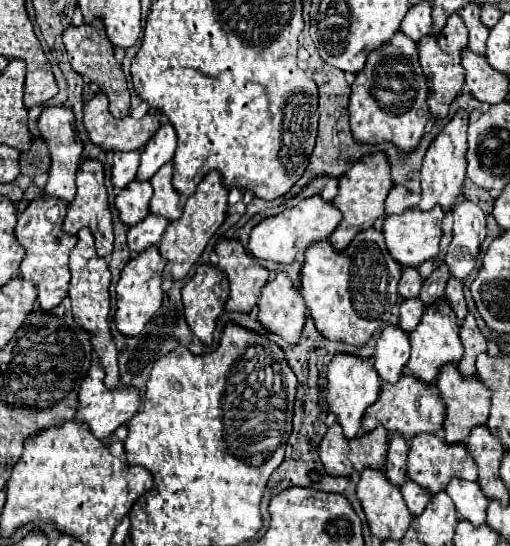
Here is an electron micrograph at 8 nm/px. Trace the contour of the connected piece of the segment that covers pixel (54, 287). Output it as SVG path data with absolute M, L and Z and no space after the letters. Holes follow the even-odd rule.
M40 195L34 201L30 201L30 205L22 211L22 215L18 217L18 225L16 225L16 237L20 241L22 247L26 247L26 257L20 265L20 275L28 281L36 283L38 289L38 301L40 307L44 311L50 311L52 307L56 307L66 295L68 295L68 283L70 283L70 269L68 269L68 253L74 249L76 245L76 235L66 235L62 231L62 221L66 215L66 203L62 199L54 199L54 197L46 197ZM58 205L62 207L60 219L56 223L50 223L44 217L46 207Z

